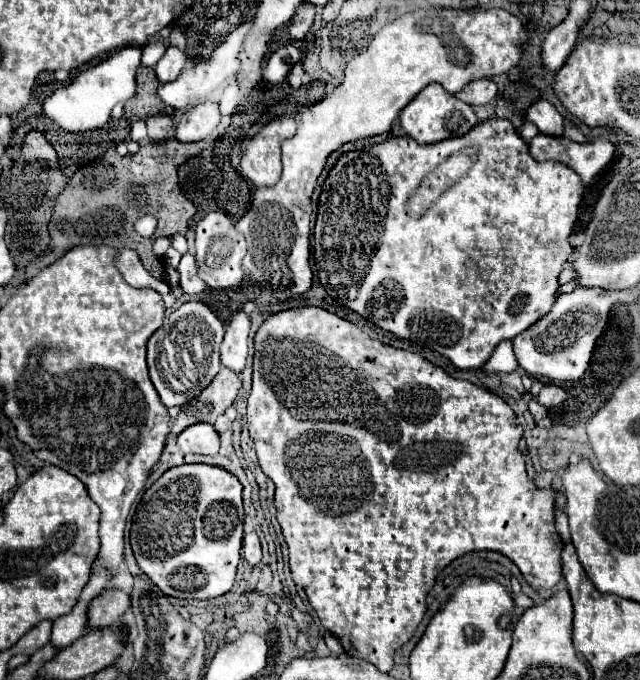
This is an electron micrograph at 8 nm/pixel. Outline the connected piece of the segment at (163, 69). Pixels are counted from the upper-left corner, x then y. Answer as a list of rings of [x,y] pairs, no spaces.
[[[168,46],[166,54],[158,60],[158,64],[154,68],[156,76],[158,76],[158,82],[166,84],[170,80],[176,80],[178,74],[180,74],[180,70],[182,70],[182,66],[184,66],[184,60],[186,60],[184,52],[180,52],[174,46]]]

